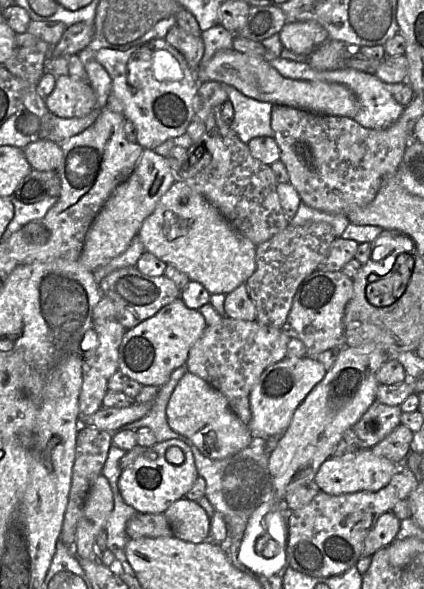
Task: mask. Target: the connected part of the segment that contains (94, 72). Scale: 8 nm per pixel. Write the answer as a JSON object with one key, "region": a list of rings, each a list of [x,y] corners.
{"region":[[[94,37],[90,44],[77,55],[85,68],[88,82],[96,94],[97,107],[95,109],[100,110],[106,107],[107,99],[109,98],[112,88],[112,82],[106,69],[95,58],[95,51],[97,49],[98,45],[96,45]]]}

